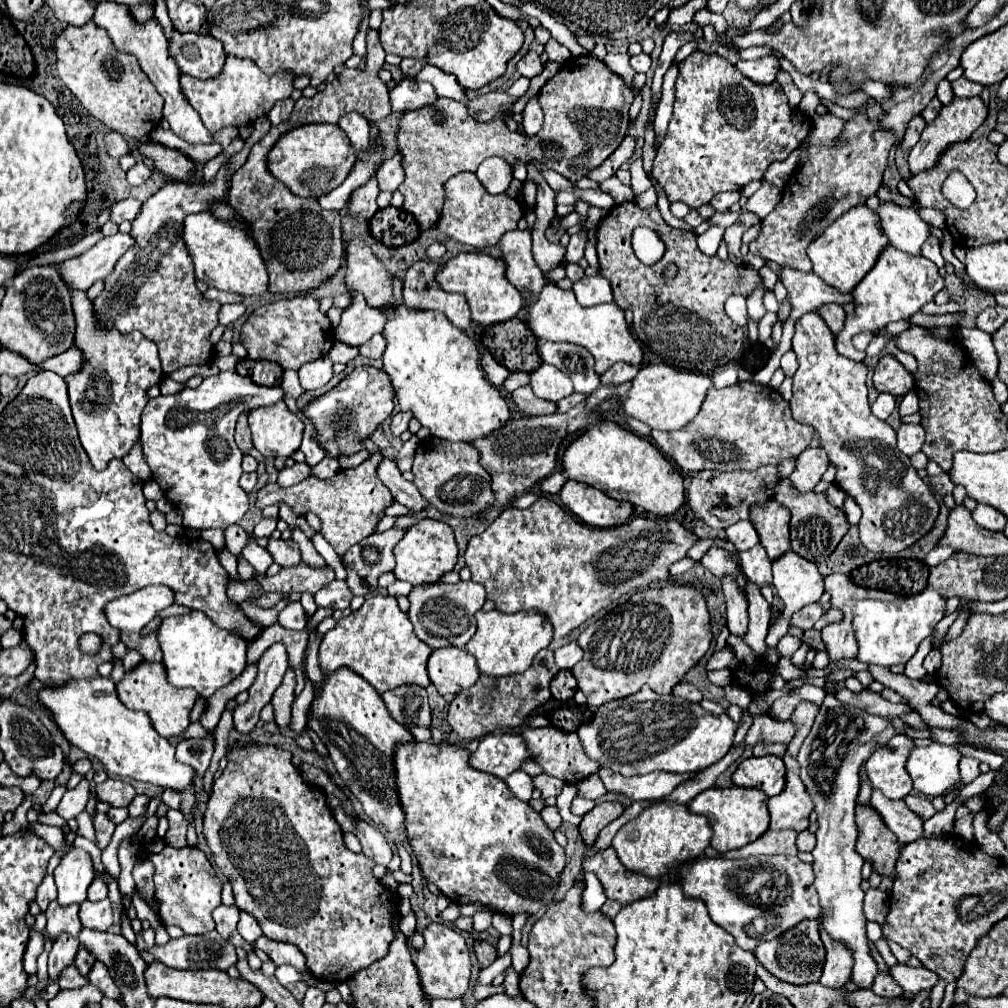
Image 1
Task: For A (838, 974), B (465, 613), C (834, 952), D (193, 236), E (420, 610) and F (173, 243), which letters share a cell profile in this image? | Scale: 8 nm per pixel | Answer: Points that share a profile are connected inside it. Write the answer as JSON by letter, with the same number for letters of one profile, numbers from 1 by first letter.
{"A":1,"B":2,"C":1,"D":3,"E":2,"F":4}

